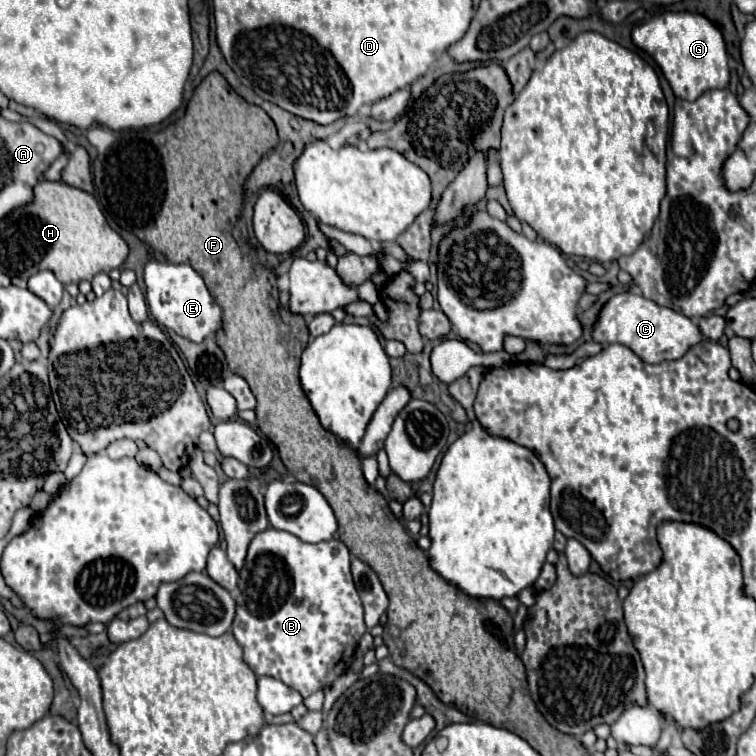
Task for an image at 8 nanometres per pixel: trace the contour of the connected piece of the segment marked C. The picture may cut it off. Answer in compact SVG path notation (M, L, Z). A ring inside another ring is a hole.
M614 294L598 312L598 320L592 328L592 338L602 346L608 344L622 344L630 348L638 358L648 364L660 364L664 360L678 360L682 358L688 348L702 340L700 328L694 320L686 318L684 314L658 306L656 302L638 296L638 294Z

